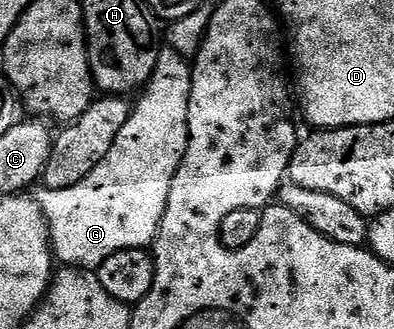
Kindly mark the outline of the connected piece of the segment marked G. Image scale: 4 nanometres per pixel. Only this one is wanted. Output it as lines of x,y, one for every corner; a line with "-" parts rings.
169,48
160,50
154,72
141,96
132,106
132,114
122,124
122,130
106,152
105,158
95,166
86,180
78,180
74,188
46,189
37,187
36,203
42,208
51,236
53,257
65,267
73,270
95,271
102,260
123,250
143,250
151,247
160,230
166,204
170,200
170,188
174,176
186,156
188,147
188,105
192,91
192,68
189,59

